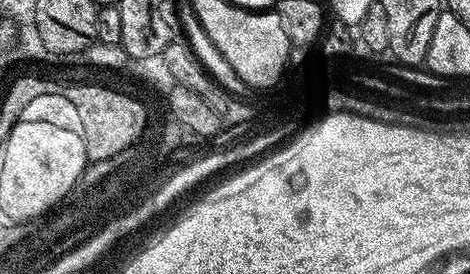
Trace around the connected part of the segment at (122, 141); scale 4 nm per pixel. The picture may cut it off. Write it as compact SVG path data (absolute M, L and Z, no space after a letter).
M65 83L64 88L60 96L70 100L76 110L76 119L80 121L79 136L86 146L89 161L110 159L114 152L120 151L137 133L145 135L148 112L143 102L119 92L118 87L112 86L104 92L100 88L73 88Z

